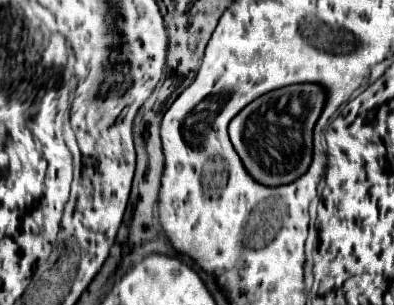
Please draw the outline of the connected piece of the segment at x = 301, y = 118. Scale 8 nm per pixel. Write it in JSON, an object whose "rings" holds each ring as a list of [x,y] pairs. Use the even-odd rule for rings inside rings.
{"rings":[[[317,83],[281,87],[251,101],[231,123],[229,137],[249,175],[261,185],[287,185],[311,165],[313,127],[325,107],[327,93]]]}

